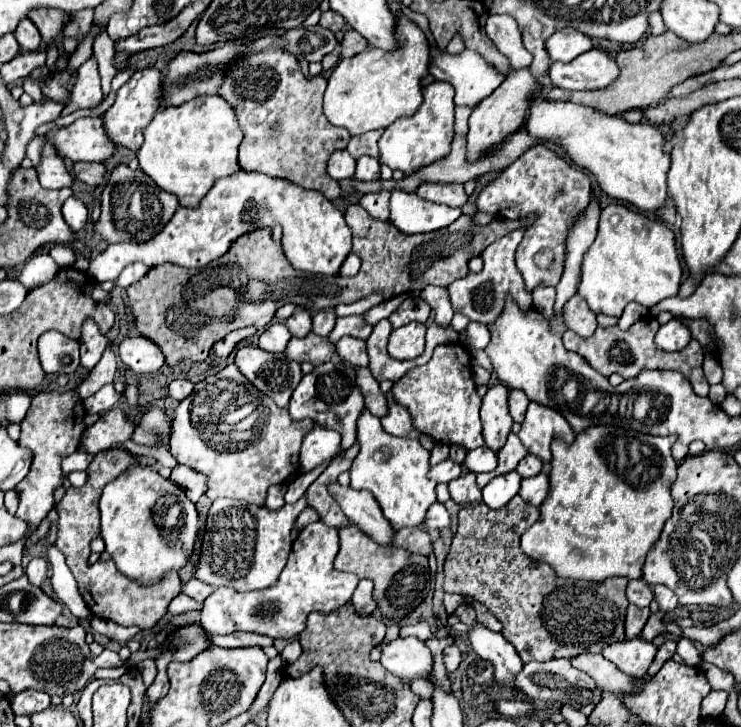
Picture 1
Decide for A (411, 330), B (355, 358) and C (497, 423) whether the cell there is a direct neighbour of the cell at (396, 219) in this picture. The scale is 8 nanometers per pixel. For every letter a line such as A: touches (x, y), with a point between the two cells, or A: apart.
A: apart
B: apart
C: apart

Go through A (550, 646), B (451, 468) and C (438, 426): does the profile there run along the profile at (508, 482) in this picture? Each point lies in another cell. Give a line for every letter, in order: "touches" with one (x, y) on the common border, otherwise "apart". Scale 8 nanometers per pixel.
A: touches (498, 508)
B: apart
C: apart

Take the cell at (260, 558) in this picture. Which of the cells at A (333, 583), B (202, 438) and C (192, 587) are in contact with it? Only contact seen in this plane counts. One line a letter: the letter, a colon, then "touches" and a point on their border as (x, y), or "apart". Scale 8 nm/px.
A: touches (260, 588)
B: touches (241, 500)
C: touches (205, 582)

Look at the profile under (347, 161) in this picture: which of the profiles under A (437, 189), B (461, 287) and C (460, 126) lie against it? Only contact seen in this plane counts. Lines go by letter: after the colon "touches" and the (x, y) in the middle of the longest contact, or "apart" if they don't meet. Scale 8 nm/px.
A: apart
B: apart
C: apart

